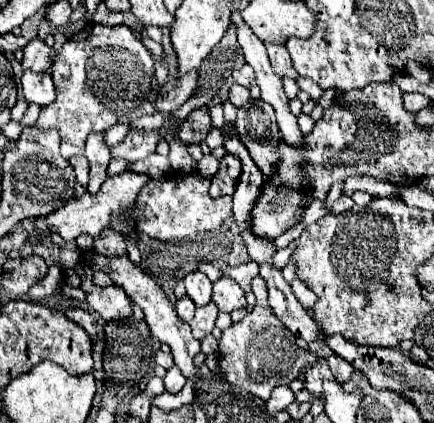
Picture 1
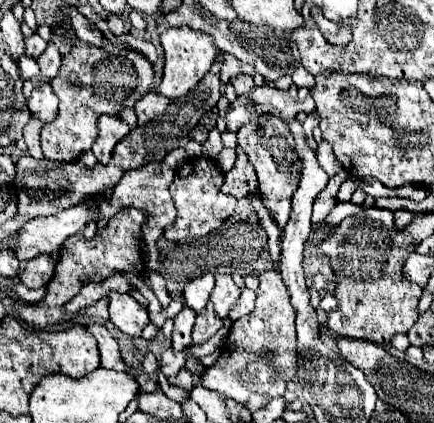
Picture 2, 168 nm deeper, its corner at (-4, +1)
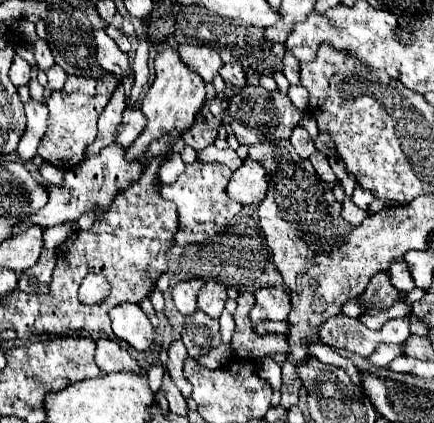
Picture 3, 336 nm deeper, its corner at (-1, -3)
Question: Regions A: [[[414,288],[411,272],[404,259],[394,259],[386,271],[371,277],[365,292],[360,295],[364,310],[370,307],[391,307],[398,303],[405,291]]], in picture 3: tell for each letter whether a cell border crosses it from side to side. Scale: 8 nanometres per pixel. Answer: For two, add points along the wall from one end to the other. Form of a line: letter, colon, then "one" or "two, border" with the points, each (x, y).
A: two, border (386, 271), (387, 279), (403, 292)

